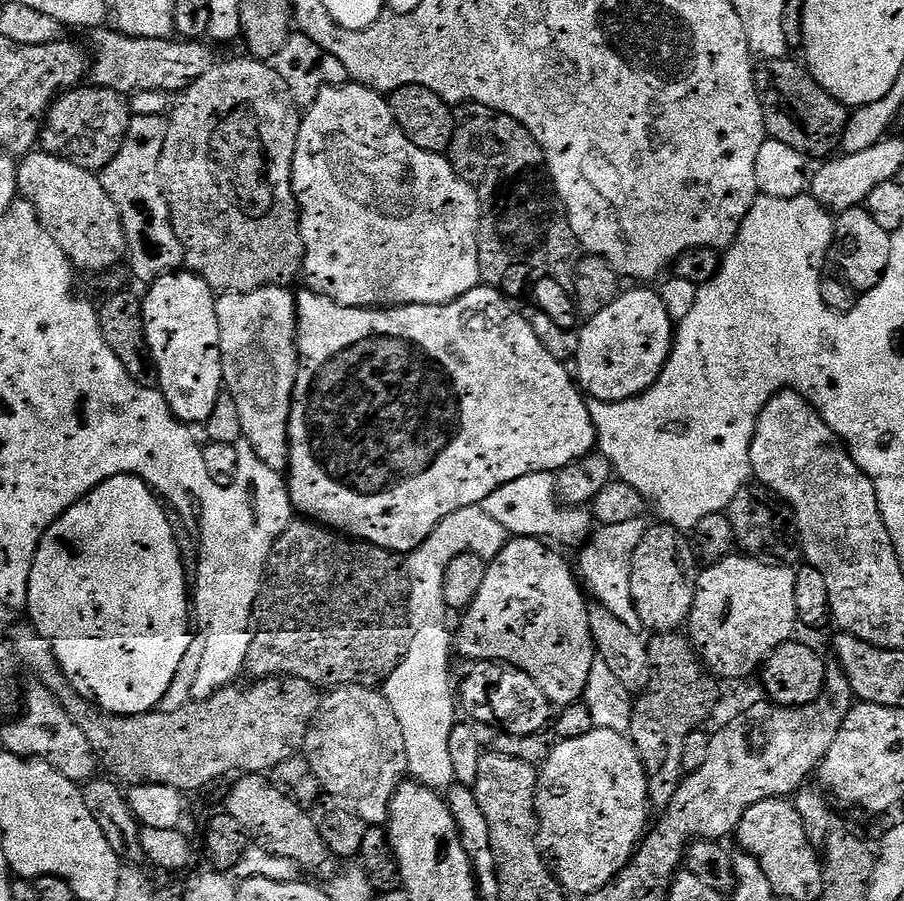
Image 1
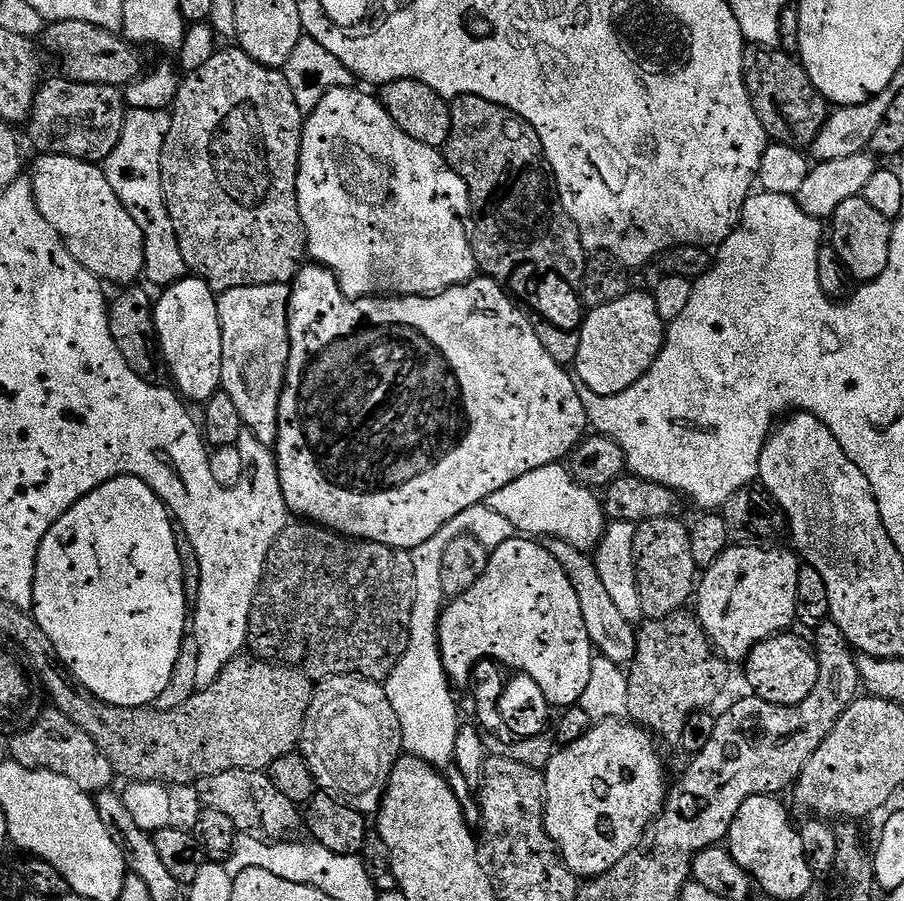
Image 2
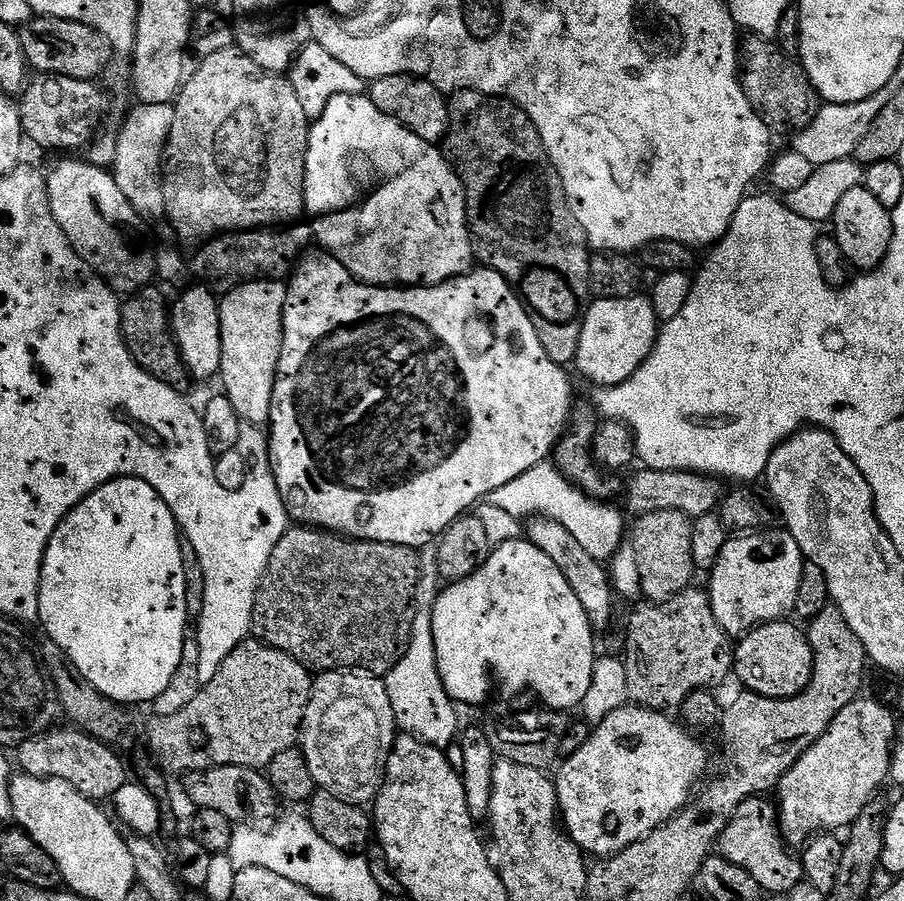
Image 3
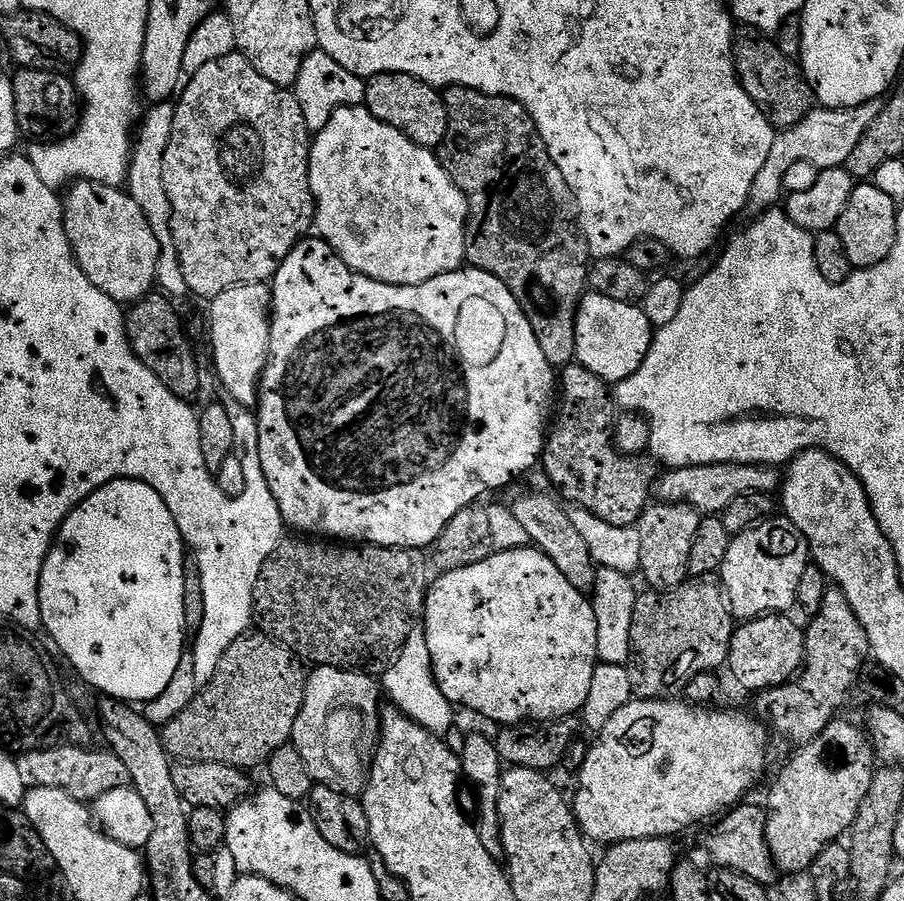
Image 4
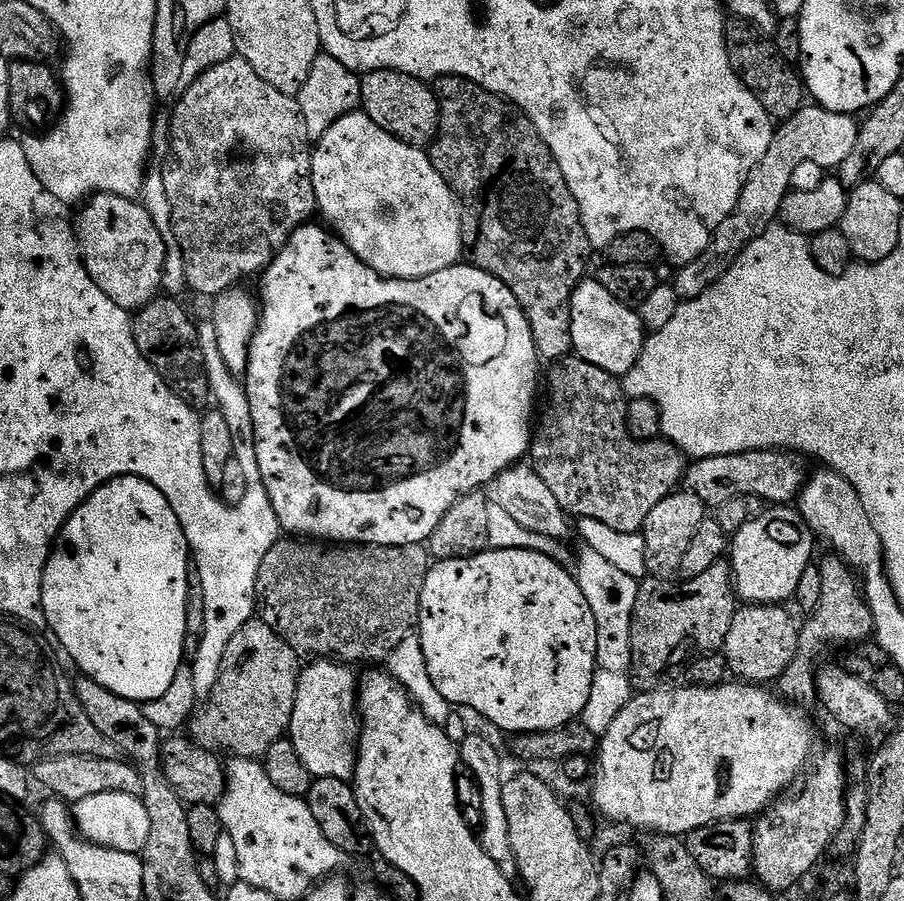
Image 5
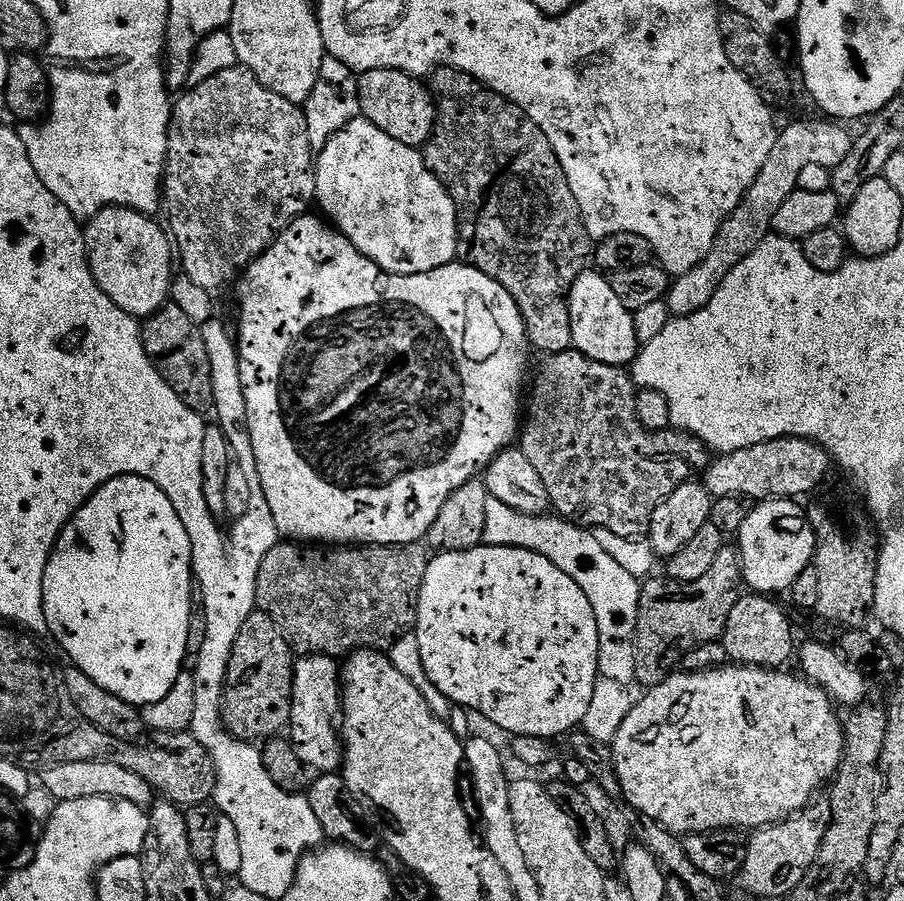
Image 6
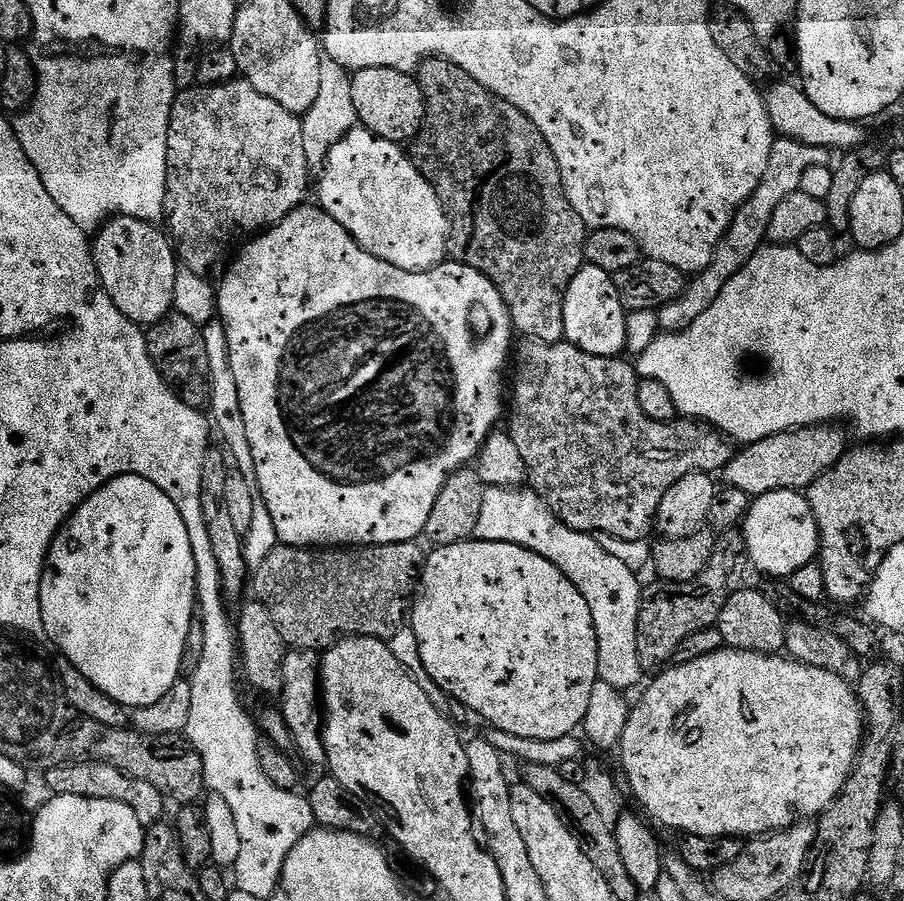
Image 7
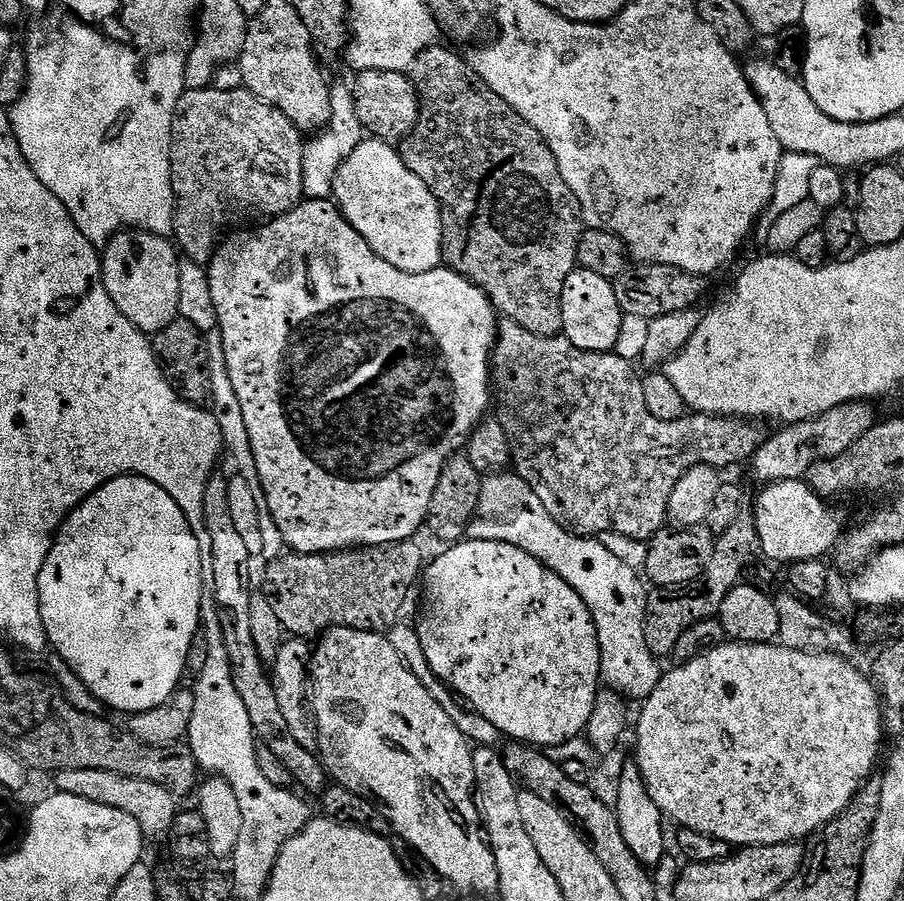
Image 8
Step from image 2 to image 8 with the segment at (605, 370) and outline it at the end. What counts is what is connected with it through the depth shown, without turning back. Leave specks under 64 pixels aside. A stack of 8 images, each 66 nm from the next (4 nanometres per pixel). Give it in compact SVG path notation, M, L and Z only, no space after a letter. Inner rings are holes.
M579 266L570 274L570 278L566 278L566 286L562 286L563 335L568 337L571 344L578 346L578 350L610 352L615 349L624 312L618 306L612 286L613 281L602 278L602 274L594 274L594 270Z

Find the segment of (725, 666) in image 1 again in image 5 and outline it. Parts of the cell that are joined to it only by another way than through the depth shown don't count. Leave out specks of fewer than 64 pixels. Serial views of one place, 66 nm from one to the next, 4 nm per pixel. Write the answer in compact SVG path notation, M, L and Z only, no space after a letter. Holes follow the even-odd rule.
M792 506L769 507L762 515L746 522L730 540L732 583L737 597L745 605L783 605L784 600L791 601L802 574L813 563L812 543L811 528Z

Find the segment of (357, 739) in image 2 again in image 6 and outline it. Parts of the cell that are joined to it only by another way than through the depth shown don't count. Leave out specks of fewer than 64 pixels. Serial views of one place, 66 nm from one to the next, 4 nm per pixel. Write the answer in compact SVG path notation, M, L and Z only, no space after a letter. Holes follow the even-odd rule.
M300 656L292 665L292 705L288 728L298 758L302 758L302 762L306 762L313 773L341 771L344 745L337 724L341 712L342 670L337 661L330 656Z

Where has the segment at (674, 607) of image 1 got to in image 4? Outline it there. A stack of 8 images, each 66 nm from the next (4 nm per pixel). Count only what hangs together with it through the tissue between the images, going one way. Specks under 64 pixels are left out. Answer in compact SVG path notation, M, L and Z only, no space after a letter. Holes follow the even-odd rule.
M656 502L644 509L644 513L640 515L638 521L641 534L641 562L638 572L640 576L644 575L644 580L648 583L645 585L649 589L668 592L689 579L690 550L694 547L694 534L698 534L701 519L701 513L688 504L662 504Z

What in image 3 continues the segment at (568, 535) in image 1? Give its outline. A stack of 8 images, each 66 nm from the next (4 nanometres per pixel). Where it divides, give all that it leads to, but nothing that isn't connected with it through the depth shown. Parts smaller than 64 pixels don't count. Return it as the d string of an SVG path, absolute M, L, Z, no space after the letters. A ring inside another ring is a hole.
M544 461L530 470L526 470L526 474L518 474L518 478L514 478L514 482L506 482L506 486L498 486L498 490L491 492L486 500L487 503L498 506L498 510L506 510L506 514L517 518L545 516L547 520L558 522L560 526L564 526L573 535L574 540L585 551L589 551L592 558L600 563L611 561L617 550L624 544L622 538L624 536L625 539L626 526L624 528L621 514L612 507L604 505L607 503L585 495L576 485L569 483L567 478L556 468L555 463L549 461Z

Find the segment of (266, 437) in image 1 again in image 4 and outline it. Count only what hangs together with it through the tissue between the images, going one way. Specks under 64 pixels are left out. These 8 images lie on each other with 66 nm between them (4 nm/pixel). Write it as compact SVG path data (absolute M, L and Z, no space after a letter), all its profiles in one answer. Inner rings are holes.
M267 283L230 286L230 290L222 290L222 294L211 297L209 304L212 305L208 308L208 336L212 339L212 364L216 367L216 376L229 397L246 408L255 409L260 398L260 379L264 377L264 367L268 365L272 333L272 289Z

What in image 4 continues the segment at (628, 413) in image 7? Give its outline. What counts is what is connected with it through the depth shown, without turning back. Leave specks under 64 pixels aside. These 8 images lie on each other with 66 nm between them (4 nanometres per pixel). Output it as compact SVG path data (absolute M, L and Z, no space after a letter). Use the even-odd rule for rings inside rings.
M575 362L569 364L558 376L558 407L544 442L542 469L544 468L548 475L549 482L569 500L569 505L584 508L610 526L630 527L639 521L640 515L653 499L654 485L658 479L658 464L647 455L624 456L616 449L614 425L617 415L618 409L610 395L609 385L590 374L590 370L586 370L582 365Z

